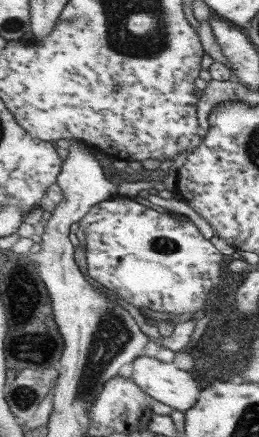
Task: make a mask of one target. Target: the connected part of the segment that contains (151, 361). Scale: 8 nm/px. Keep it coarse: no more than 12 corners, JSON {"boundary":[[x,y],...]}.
{"boundary":[[140,355],[130,378],[150,397],[185,412],[201,396],[190,372]]}

